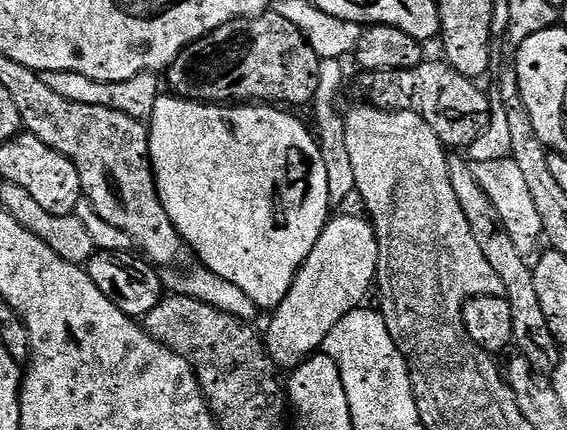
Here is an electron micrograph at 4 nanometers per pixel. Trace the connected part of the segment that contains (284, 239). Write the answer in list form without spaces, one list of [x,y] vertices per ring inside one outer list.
[[[161,95],[157,99],[157,107],[153,107],[153,115],[149,119],[149,151],[151,166],[155,172],[155,186],[159,192],[161,203],[165,207],[165,215],[173,223],[173,227],[181,235],[183,244],[192,254],[199,256],[198,264],[202,268],[227,279],[236,287],[241,287],[245,294],[256,305],[259,311],[273,311],[289,295],[289,287],[293,287],[293,279],[299,268],[309,259],[309,251],[317,243],[321,231],[332,216],[333,202],[329,191],[329,175],[325,172],[325,162],[321,159],[319,142],[312,130],[307,129],[294,117],[294,112],[271,103],[204,103],[187,101],[183,97]]]

